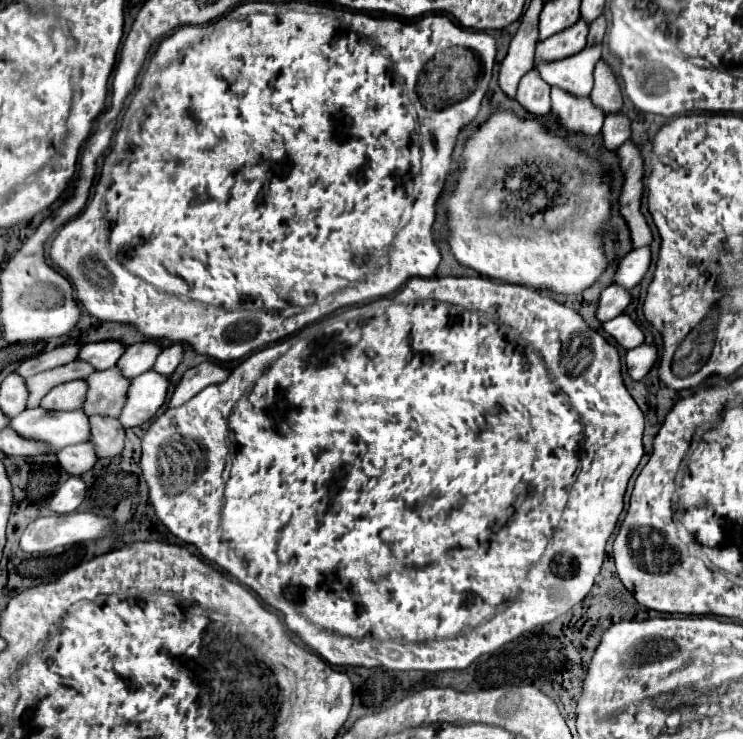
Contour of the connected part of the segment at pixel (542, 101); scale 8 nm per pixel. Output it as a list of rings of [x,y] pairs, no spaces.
[[[528,71],[528,75],[522,77],[516,99],[532,117],[550,113],[550,89],[536,71]]]

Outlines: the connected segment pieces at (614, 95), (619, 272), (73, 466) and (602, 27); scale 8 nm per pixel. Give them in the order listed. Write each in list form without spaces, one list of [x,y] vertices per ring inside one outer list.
[[[598,61],[594,67],[594,89],[590,93],[590,99],[604,111],[604,115],[622,111],[622,91],[618,79],[604,61]]]
[[[648,247],[632,249],[624,257],[624,261],[620,261],[620,265],[614,273],[614,283],[624,289],[632,289],[636,283],[640,283],[640,279],[648,271],[648,267],[650,267],[650,249]]]
[[[88,441],[64,447],[56,457],[58,457],[58,467],[68,475],[82,475],[90,471],[98,459],[92,443]]]
[[[600,15],[600,17],[590,25],[586,45],[598,45],[598,43],[602,41],[602,37],[604,37],[604,31],[606,31],[606,21],[604,21],[604,15]]]

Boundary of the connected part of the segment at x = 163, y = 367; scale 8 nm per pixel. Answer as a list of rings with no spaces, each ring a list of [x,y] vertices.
[[[170,345],[170,347],[166,347],[160,355],[158,355],[158,359],[156,359],[156,363],[152,365],[152,371],[156,371],[156,373],[160,373],[160,375],[170,375],[170,373],[174,373],[174,369],[178,367],[178,363],[182,361],[182,345]]]

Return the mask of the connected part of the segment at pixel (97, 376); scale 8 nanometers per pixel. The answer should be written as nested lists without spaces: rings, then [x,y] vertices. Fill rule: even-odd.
[[[118,367],[106,369],[106,371],[94,371],[88,379],[88,395],[82,405],[84,413],[90,415],[106,415],[106,417],[118,417],[120,409],[126,401],[126,391],[130,381],[124,379],[118,371]]]

